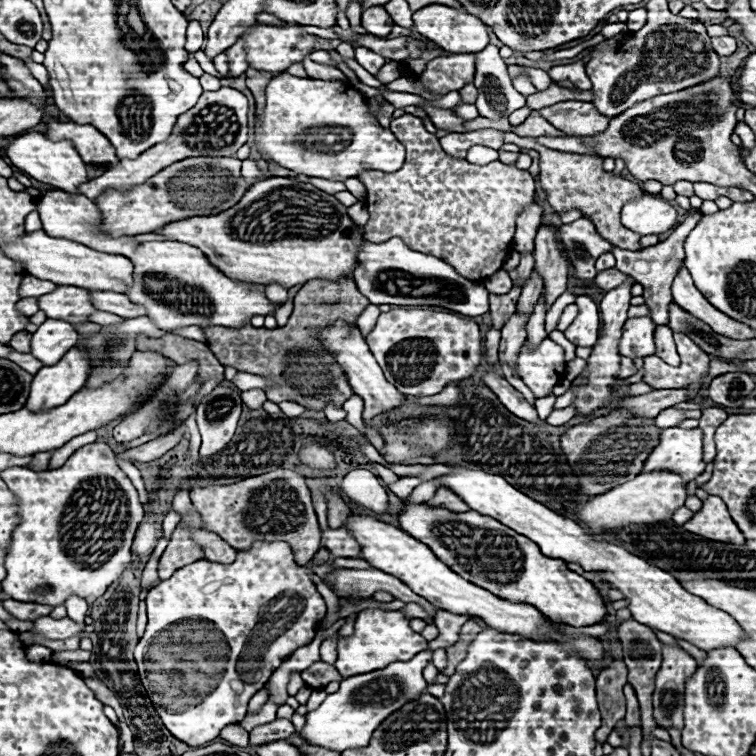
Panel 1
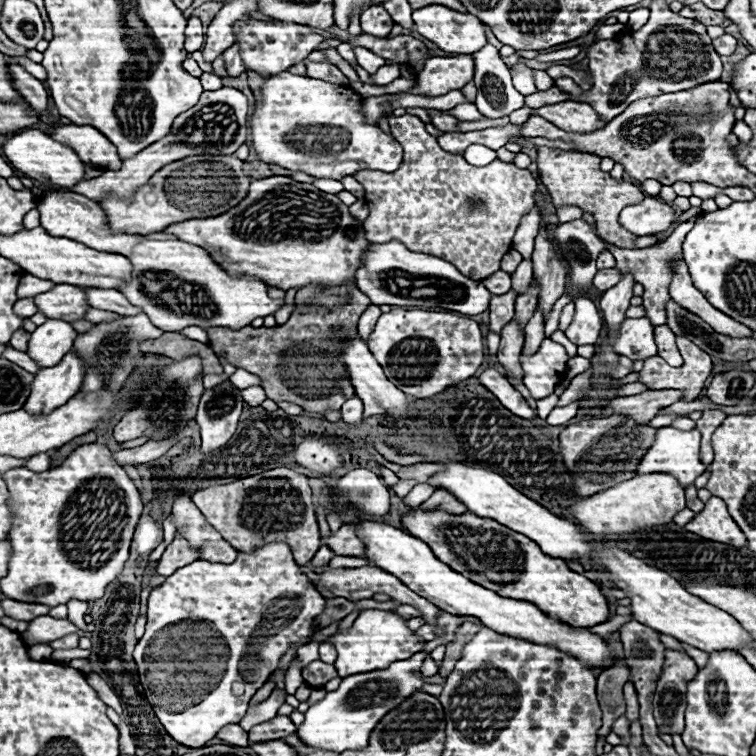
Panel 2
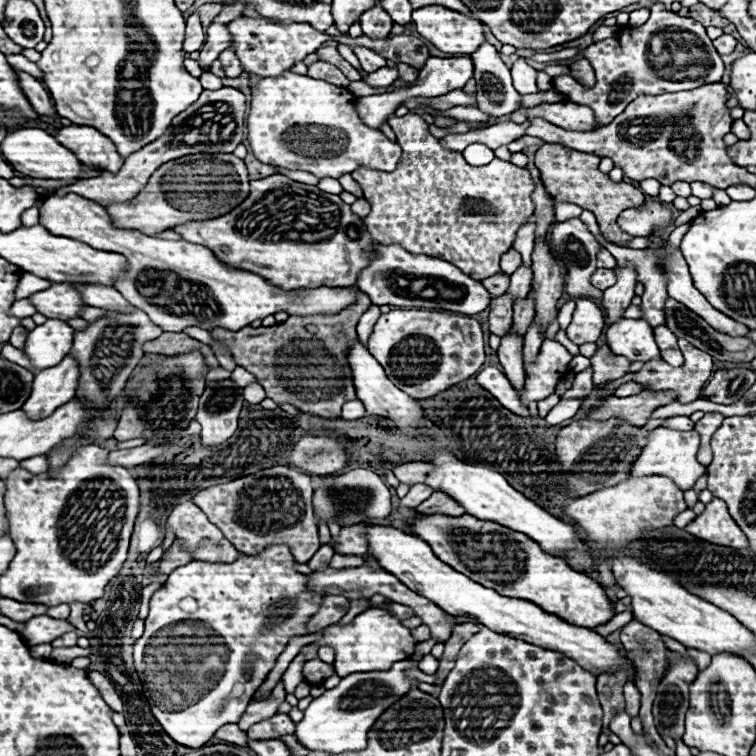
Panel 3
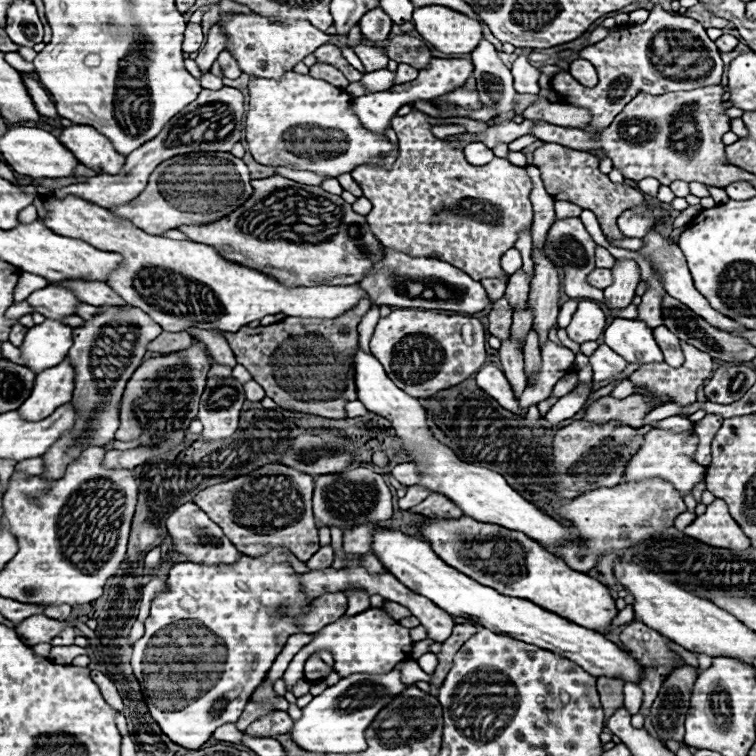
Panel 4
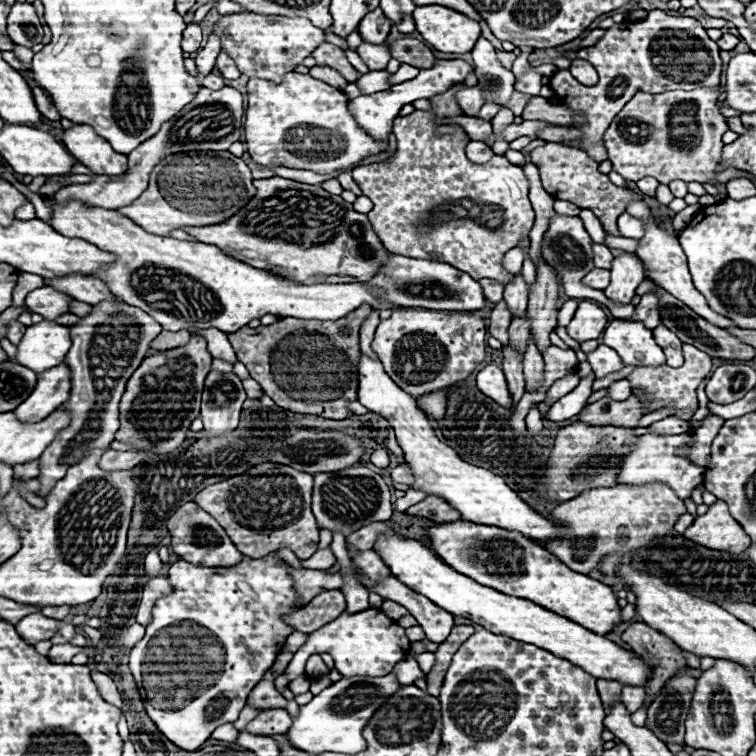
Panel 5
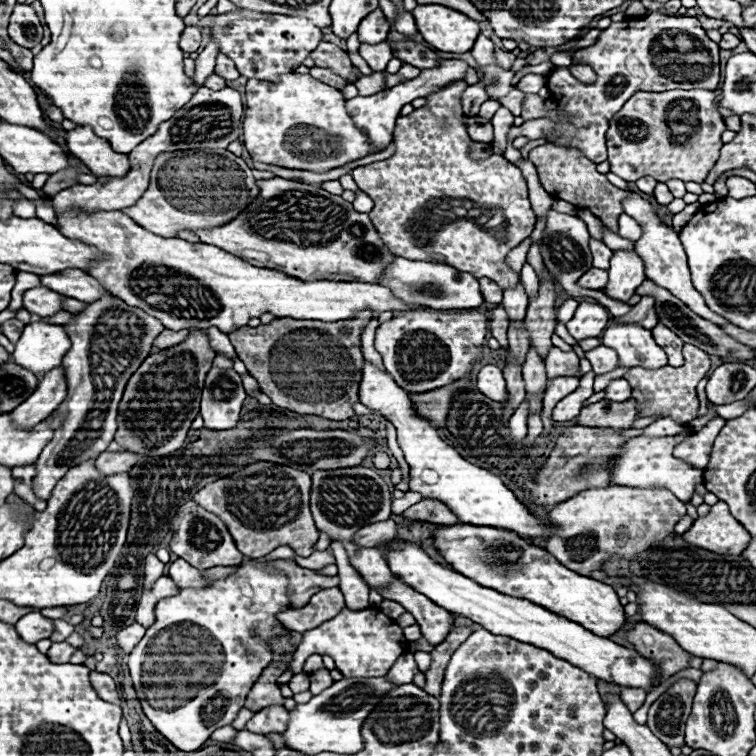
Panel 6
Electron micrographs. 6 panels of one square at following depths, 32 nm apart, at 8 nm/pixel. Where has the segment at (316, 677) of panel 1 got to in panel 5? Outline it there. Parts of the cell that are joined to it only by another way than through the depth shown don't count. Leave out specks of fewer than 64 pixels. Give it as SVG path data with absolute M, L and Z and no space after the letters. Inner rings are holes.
M312 654L306 662L306 676L308 678L316 678L316 676L322 676L322 674L328 674L330 668L322 662L320 654Z

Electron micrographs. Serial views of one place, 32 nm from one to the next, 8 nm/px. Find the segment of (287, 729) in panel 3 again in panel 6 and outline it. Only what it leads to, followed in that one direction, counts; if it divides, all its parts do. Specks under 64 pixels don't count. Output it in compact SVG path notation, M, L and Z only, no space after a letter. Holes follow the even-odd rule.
M270 706L270 708L262 708L260 712L254 714L252 720L248 720L246 730L254 732L254 734L270 734L270 732L282 732L286 730L286 722L288 722L288 710L284 706Z

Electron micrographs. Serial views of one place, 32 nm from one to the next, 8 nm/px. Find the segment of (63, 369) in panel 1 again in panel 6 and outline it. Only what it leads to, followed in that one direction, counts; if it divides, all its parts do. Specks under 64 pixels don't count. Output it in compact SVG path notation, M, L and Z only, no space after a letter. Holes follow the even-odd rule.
M58 366L44 372L40 376L34 394L26 398L10 414L18 426L30 428L48 418L56 410L56 406L60 406L60 402L64 400L66 400L66 372L62 370L62 366Z

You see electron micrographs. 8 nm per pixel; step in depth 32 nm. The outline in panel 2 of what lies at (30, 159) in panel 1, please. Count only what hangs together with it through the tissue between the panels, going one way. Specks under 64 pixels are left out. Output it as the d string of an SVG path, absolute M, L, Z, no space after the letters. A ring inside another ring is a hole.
M30 128L30 130L22 130L8 136L2 150L6 158L10 160L10 164L28 178L34 178L40 182L52 182L66 190L70 190L70 186L76 186L78 182L84 180L84 162L78 158L78 154L68 144L56 142L40 130Z

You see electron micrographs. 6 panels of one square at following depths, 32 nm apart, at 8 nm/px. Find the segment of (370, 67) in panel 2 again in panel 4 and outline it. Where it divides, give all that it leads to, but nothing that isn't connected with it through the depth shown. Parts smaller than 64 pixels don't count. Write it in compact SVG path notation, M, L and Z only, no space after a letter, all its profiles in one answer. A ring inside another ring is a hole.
M354 46L354 52L358 54L358 58L362 60L366 72L374 72L380 68L386 68L388 64L388 56L384 56L384 52L380 48L372 48L372 46Z

